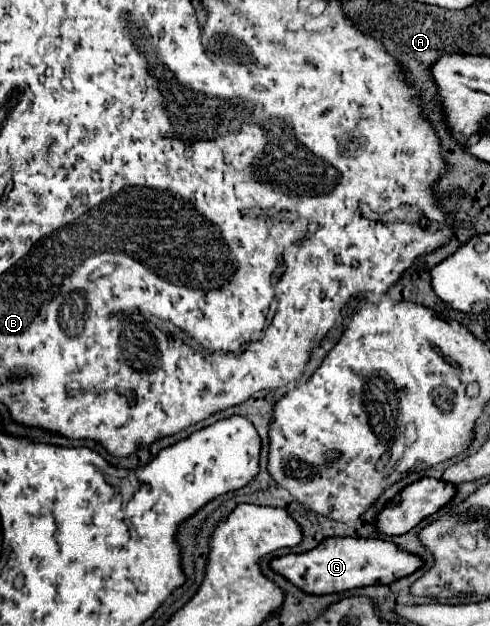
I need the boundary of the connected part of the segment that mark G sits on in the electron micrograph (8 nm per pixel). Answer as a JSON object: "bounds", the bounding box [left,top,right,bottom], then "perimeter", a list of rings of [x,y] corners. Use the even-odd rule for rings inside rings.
{"bounds":[273,537,423,595],"perimeter":[[[331,537],[319,543],[315,549],[307,553],[289,553],[283,557],[273,559],[273,569],[289,579],[293,585],[307,593],[327,595],[327,593],[341,593],[357,587],[379,585],[379,583],[393,583],[401,577],[415,573],[423,561],[399,549],[395,543],[387,539],[361,539],[361,537]]]}

